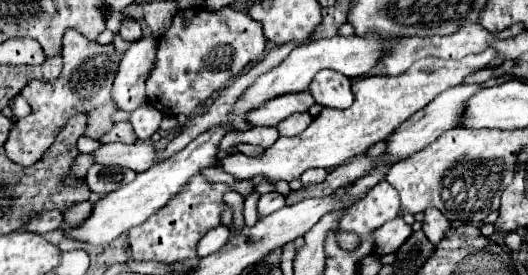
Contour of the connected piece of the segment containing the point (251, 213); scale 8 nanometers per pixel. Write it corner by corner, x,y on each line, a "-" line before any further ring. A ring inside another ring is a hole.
251,193
244,202
243,216
247,226
254,226
259,219
257,212
257,203
260,195
257,193

